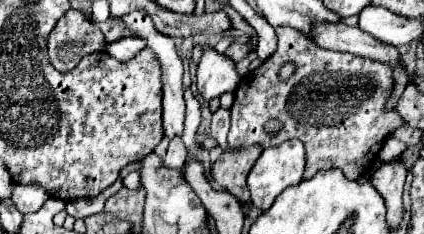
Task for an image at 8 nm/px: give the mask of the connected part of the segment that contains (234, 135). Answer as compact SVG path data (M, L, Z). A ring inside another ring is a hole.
M277 28L277 36L279 46L275 54L259 66L259 74L253 70L243 76L235 92L237 98L231 106L227 144L231 148L253 144L271 148L297 138L307 150L303 178L311 178L319 170L339 168L347 180L357 180L371 168L389 132L403 126L403 120L395 110L383 110L393 92L393 70L387 64L365 60L361 56L325 50L293 28ZM285 64L293 64L295 72L283 82L277 76L279 68ZM269 118L283 122L283 130L277 136L267 136L263 132Z

